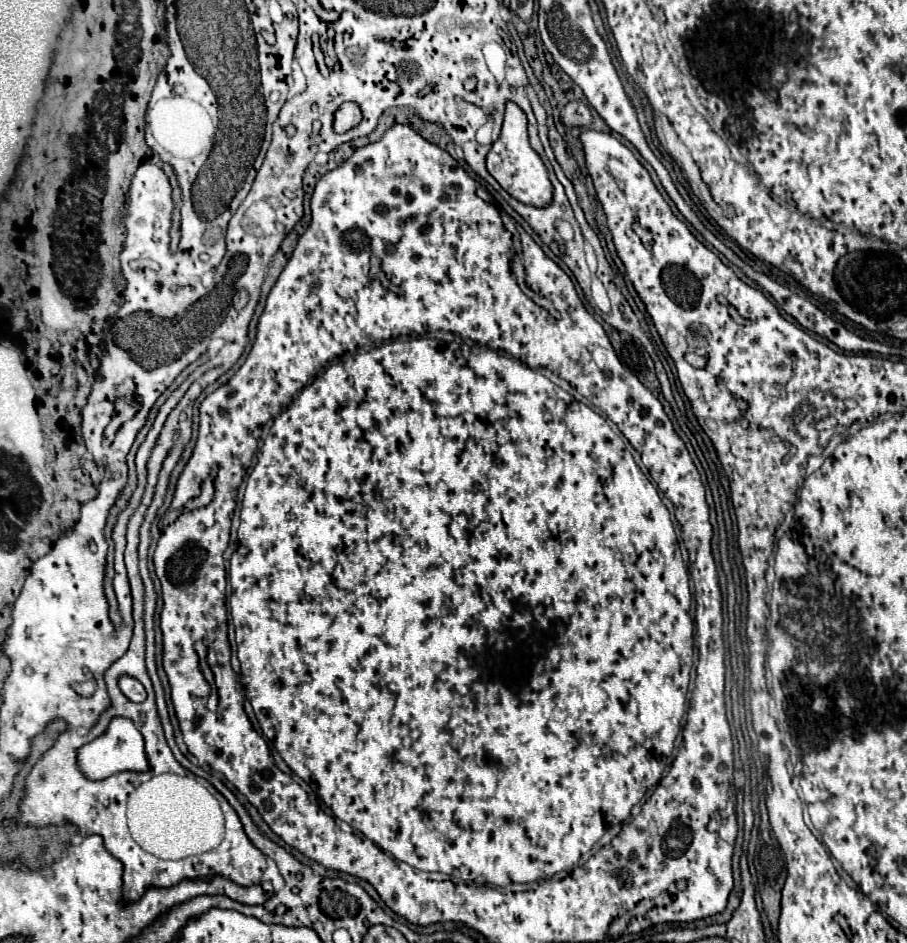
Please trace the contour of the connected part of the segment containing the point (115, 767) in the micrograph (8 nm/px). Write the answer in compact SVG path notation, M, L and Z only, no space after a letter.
M115 716L101 736L83 744L77 750L77 766L87 780L105 780L119 772L147 772L147 770L151 770L149 758L145 754L143 734L125 716Z

